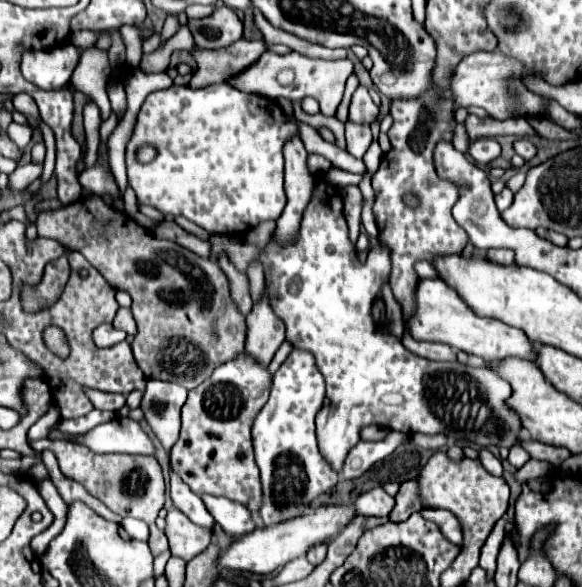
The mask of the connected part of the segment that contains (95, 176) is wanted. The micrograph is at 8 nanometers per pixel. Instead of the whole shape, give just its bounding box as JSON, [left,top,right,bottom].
[78,163,118,199]

